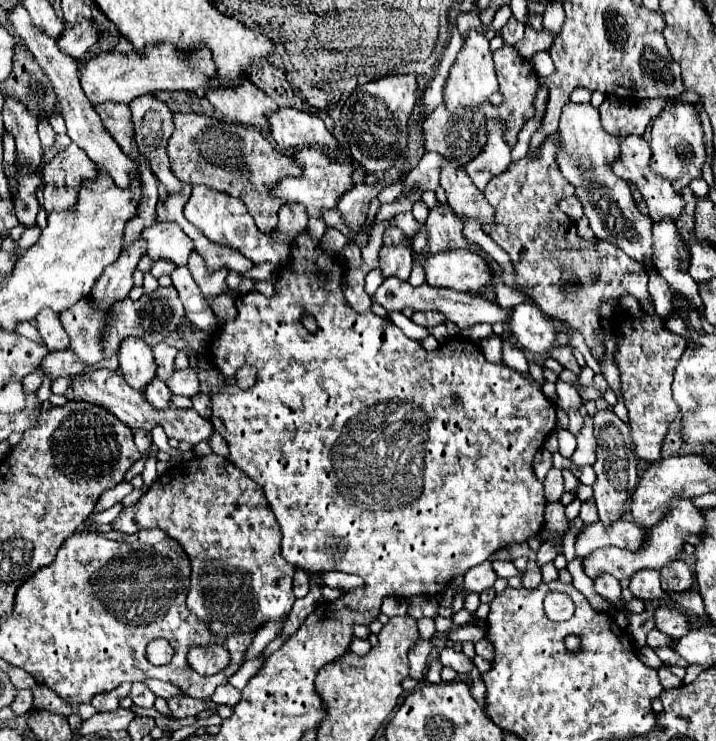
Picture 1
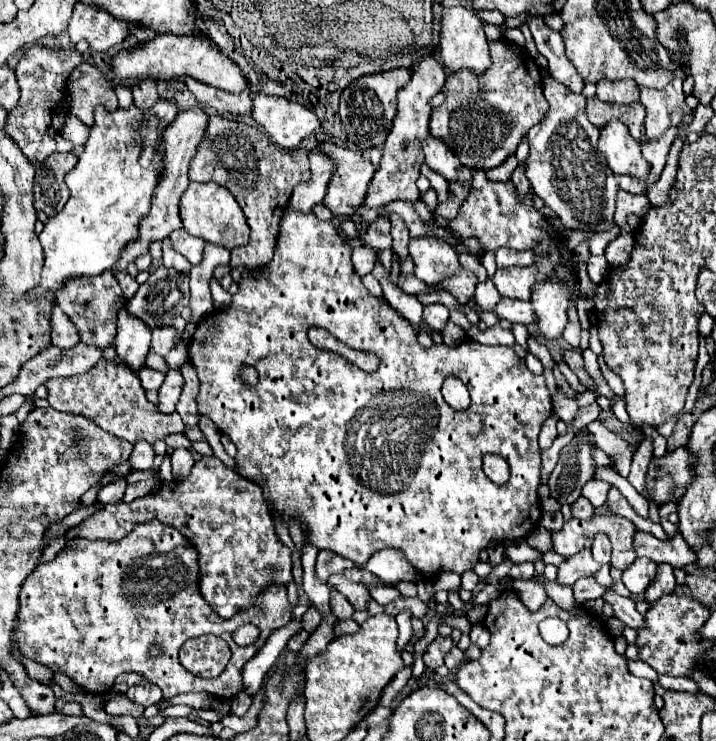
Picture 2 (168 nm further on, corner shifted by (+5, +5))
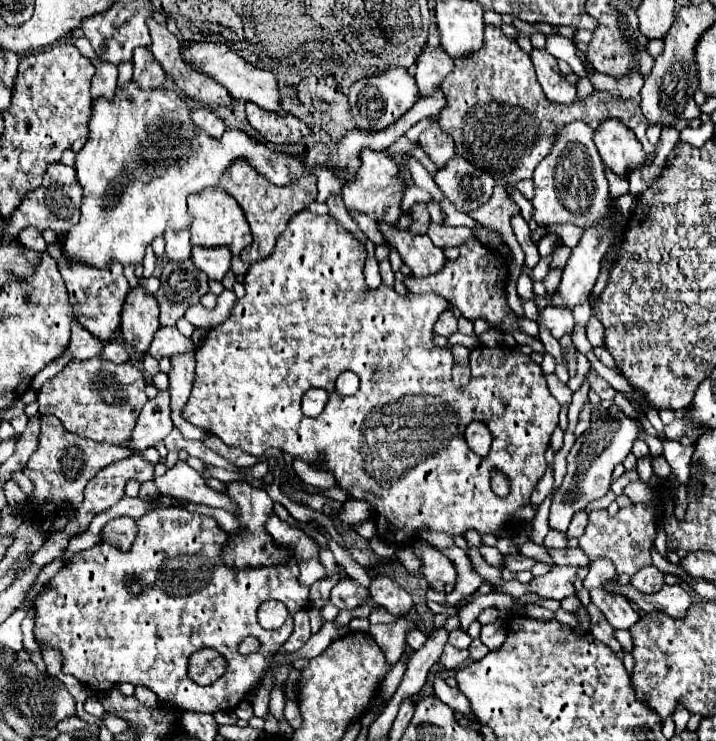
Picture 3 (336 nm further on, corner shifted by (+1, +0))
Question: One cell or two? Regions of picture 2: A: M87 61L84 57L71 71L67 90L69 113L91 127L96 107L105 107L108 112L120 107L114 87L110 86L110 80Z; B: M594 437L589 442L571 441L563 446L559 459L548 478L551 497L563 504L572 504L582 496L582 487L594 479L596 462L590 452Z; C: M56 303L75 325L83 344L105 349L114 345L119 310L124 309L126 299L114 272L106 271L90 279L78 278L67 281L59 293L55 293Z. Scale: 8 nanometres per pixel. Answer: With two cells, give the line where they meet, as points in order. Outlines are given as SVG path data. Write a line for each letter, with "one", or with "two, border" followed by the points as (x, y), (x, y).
A: one
B: one
C: one

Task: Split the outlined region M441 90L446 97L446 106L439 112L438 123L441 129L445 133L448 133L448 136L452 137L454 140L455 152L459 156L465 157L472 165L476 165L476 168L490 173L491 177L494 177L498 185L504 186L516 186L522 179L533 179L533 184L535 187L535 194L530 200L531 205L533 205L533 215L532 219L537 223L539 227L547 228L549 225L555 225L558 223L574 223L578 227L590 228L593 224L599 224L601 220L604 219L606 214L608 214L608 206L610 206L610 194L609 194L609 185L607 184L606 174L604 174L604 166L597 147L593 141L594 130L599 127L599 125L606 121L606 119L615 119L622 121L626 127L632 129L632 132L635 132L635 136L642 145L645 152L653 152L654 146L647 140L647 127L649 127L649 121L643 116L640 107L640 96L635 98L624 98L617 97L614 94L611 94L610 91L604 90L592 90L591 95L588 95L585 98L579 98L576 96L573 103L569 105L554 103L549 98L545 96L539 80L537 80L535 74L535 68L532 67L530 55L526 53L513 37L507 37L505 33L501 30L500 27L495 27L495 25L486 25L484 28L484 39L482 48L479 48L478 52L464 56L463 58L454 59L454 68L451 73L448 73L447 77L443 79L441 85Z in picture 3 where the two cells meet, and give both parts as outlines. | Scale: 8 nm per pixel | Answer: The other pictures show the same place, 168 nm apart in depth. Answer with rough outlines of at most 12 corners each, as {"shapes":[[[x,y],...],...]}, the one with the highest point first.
{"shapes":[[[485,26],[454,59],[438,123],[498,185],[532,179],[559,129],[606,119],[654,146],[640,96],[545,96],[530,55]],[[559,129],[536,166],[532,219],[585,230],[610,194],[594,130]]]}

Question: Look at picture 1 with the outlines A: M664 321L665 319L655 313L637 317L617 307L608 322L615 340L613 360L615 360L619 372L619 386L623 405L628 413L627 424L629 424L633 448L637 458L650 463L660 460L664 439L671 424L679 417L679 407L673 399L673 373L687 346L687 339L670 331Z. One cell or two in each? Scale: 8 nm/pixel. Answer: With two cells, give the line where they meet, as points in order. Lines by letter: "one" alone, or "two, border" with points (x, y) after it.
A: one

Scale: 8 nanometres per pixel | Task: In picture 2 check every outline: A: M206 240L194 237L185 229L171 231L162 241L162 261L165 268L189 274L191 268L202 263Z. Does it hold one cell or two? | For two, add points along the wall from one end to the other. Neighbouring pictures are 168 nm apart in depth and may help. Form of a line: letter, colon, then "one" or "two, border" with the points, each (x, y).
A: two, border (168, 237), (167, 240), (170, 245), (192, 266)

